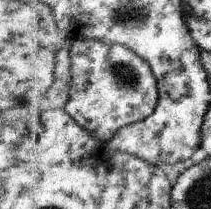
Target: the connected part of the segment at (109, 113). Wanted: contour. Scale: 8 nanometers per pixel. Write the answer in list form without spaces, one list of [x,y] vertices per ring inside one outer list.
[[[74,39],[72,91],[67,112],[78,123],[111,142],[124,127],[148,119],[161,103],[161,87],[154,69],[138,52],[124,44],[96,39]]]

